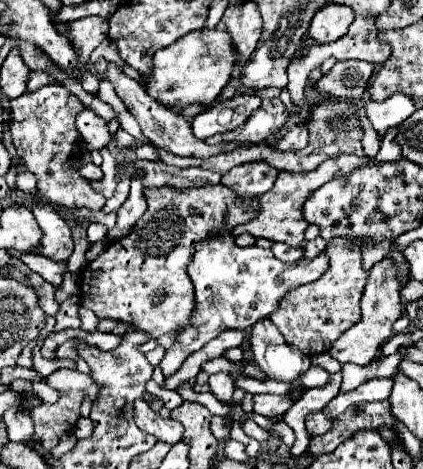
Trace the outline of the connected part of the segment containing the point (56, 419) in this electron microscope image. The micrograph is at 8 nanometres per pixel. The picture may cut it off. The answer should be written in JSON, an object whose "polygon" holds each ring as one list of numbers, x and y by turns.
{"polygon":[[59,368,59,370,55,370,53,374,49,374,49,376,47,376,47,384,53,386,53,388,61,394,61,398,59,398,59,402,53,404,53,406,43,404,43,406,33,408,33,410,31,410,31,418,33,418,33,422,35,422,35,436,43,442,43,448,51,450,53,446,57,446,59,436,61,436,63,432,73,430,77,418,81,416,79,410,81,410,83,398,89,398,91,402,95,402,95,398,99,398,99,384,95,384,95,380,89,378,87,374,81,374,81,372,77,372,77,370,67,370,67,368]]}

